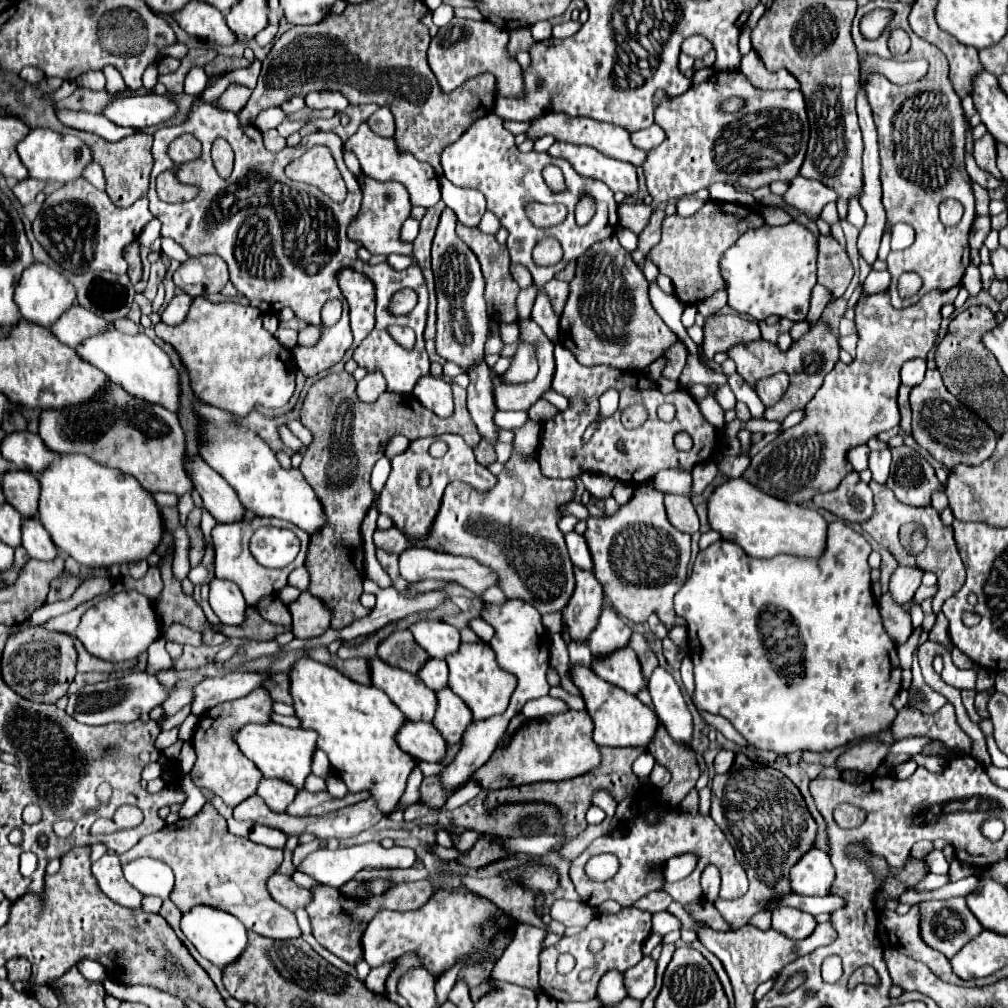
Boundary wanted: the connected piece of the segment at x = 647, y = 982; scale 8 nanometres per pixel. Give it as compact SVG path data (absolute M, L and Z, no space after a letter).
M644 956L636 966L624 972L628 996L644 1000L654 988L654 978L656 978L656 960L652 956Z

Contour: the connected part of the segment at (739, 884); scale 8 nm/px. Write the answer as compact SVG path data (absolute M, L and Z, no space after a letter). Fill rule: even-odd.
M644 790L636 796L638 802L638 814L626 822L626 830L622 832L620 838L596 838L576 860L572 860L570 866L570 878L576 886L576 892L580 894L582 902L590 904L592 908L598 908L602 902L606 900L614 900L622 906L632 906L636 900L640 900L644 894L662 888L666 890L676 902L680 902L682 906L688 904L696 904L702 900L702 888L700 888L700 874L704 870L704 866L708 862L716 864L721 875L721 886L719 896L722 900L732 900L732 898L740 898L742 894L746 894L748 890L748 878L744 868L738 864L738 860L734 858L734 850L728 842L728 838L724 836L724 832L714 824L714 820L710 816L700 816L696 806L698 806L698 792L690 790L688 796L680 802L678 808L674 808L672 812L664 812L660 816L660 820L656 824L648 824L644 814L648 810L654 808L652 802L652 794ZM604 852L612 852L614 856L618 856L620 860L620 870L618 874L608 880L608 882L592 882L588 880L588 876L584 874L584 864L590 856L594 854L604 854ZM676 854L696 854L698 856L698 868L686 876L680 882L668 884L664 880L664 876L648 876L648 866L656 864L656 862L666 862L668 858L676 856Z

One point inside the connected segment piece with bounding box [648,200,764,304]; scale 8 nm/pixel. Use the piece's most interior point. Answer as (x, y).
(689, 253)

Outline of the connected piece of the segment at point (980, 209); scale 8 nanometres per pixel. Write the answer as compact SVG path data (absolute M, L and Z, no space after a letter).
M972 184L972 188L974 188L974 196L976 196L976 212L980 216L986 216L986 214L990 216L990 210L988 210L988 204L990 204L988 192L982 186L978 186L978 184Z

